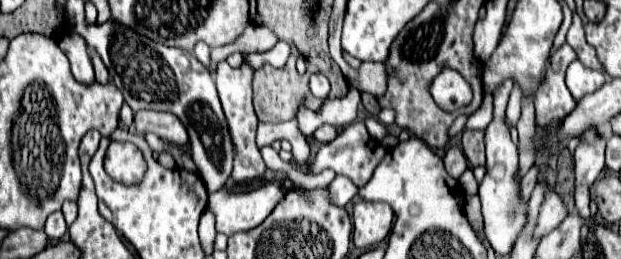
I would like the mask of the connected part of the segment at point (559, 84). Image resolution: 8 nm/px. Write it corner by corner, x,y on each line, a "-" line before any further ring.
564,44
556,54
550,56
550,64
546,68
544,80
536,90
536,126
542,130
558,126
574,108
576,100
566,88
564,76
570,62
576,60
576,52

